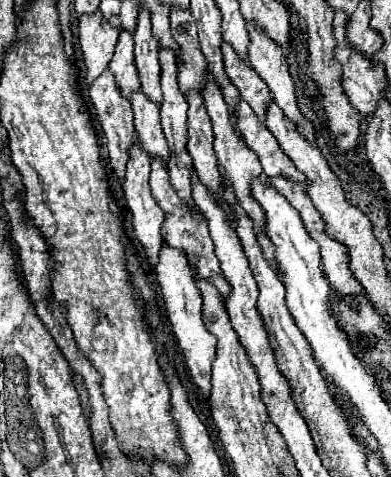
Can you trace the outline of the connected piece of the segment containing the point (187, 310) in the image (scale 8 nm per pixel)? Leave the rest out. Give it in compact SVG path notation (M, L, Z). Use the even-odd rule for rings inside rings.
M166 244L160 250L160 262L156 266L158 272L158 282L164 292L164 302L166 302L166 312L172 322L172 330L178 338L178 344L182 348L182 354L186 356L186 364L190 368L192 380L198 384L198 388L204 394L204 400L210 402L210 392L212 392L212 362L216 356L216 340L214 336L206 330L204 320L202 320L202 296L196 288L196 282L192 278L192 270L188 266L186 256L180 250L168 248Z

